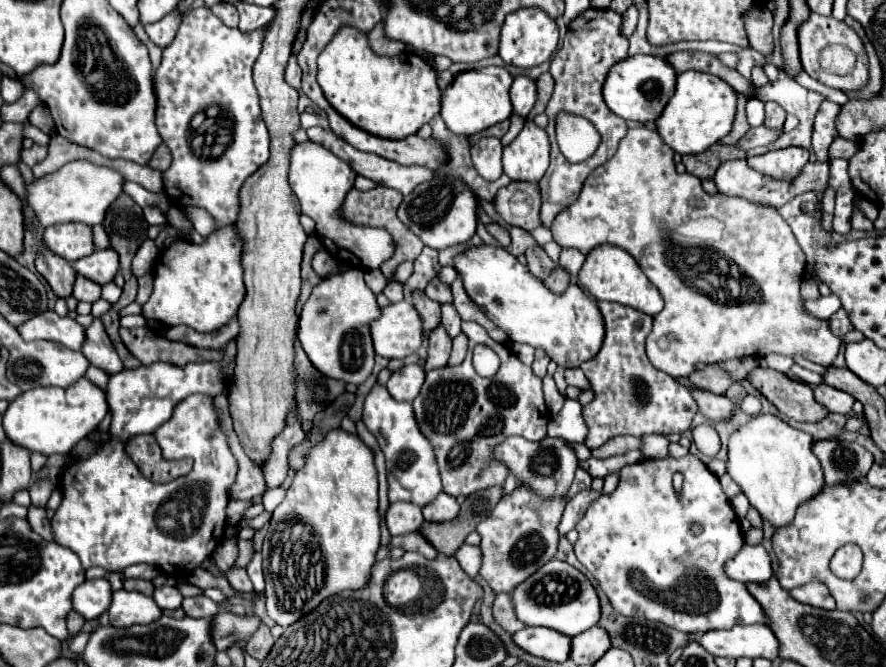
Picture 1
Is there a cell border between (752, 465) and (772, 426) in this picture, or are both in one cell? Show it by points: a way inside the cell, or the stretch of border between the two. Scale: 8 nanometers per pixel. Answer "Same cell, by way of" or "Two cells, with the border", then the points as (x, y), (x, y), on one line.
Same cell, by way of (751, 442)

